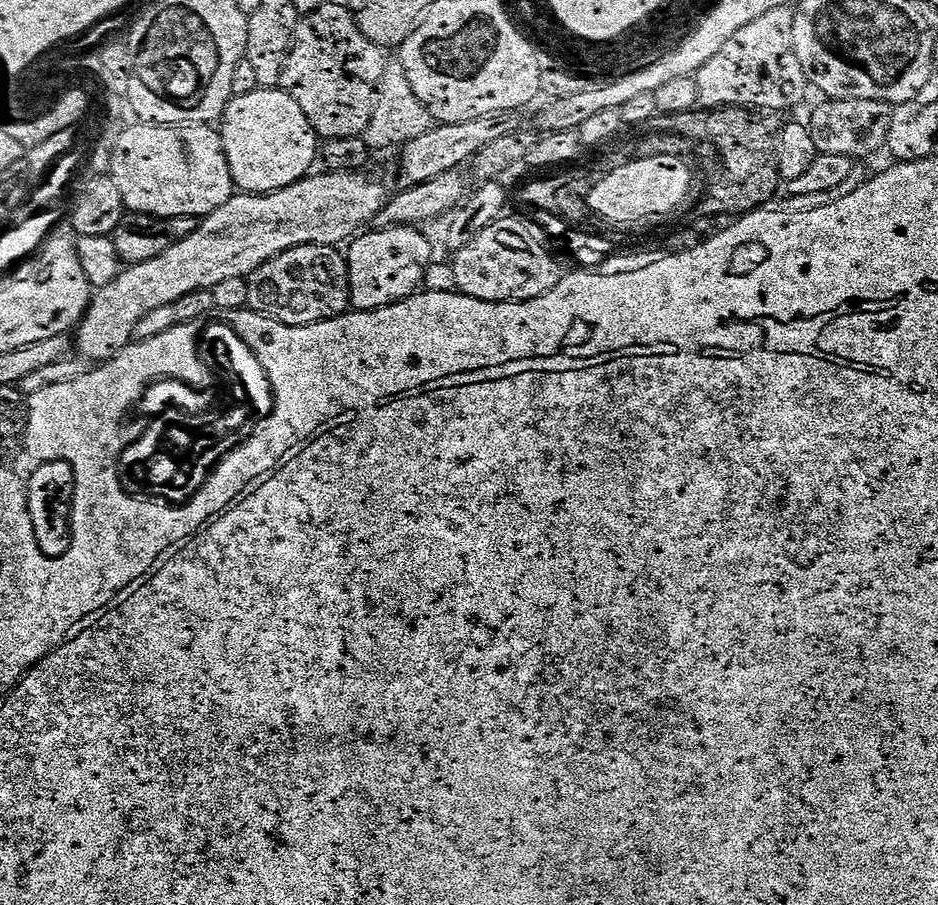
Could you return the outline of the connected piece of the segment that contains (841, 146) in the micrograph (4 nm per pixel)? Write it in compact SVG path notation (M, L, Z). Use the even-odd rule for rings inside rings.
M825 99L823 103L813 110L810 119L814 146L819 155L842 154L854 162L860 162L863 156L872 156L887 145L893 105L873 100Z

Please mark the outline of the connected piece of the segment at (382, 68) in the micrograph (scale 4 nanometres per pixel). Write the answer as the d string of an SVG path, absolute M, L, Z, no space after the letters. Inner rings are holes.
M325 2L316 12L305 15L297 23L292 50L284 61L284 73L280 76L280 88L289 92L294 102L302 106L302 114L306 114L317 137L324 142L351 136L363 137L367 133L368 125L372 123L376 94L390 63L389 53L379 44L370 42L370 38L366 38L366 34L362 34L356 25L351 11L343 3L340 4Z

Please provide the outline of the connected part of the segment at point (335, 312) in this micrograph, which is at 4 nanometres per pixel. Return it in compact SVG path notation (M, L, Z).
M307 244L286 250L258 266L246 279L250 290L248 308L290 326L333 320L350 308L348 261L345 253L331 244Z

